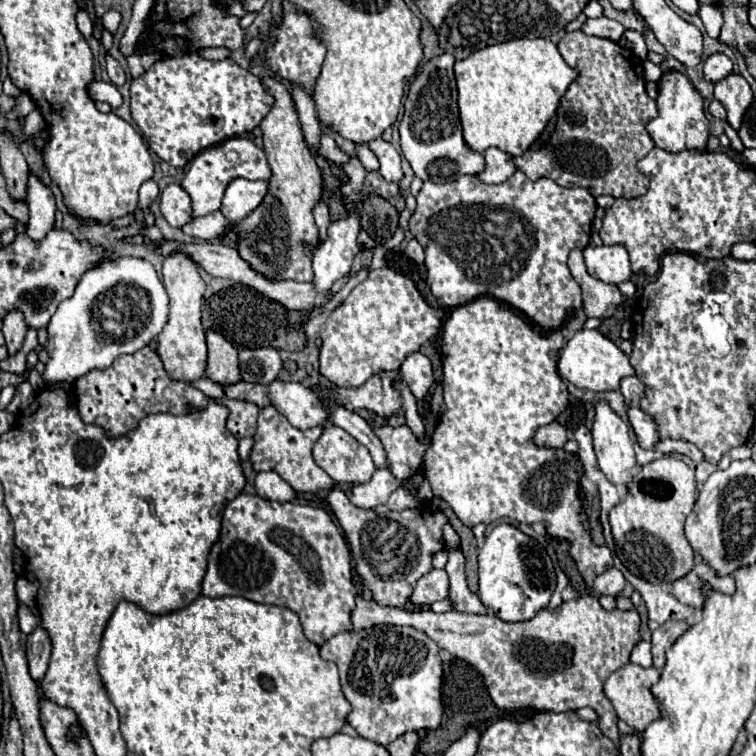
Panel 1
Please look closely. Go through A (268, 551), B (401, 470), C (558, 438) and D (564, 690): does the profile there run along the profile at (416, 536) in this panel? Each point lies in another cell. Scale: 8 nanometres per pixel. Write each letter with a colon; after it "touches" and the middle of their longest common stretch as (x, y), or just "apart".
A: touches (344, 536)
B: apart
C: apart
D: touches (386, 604)

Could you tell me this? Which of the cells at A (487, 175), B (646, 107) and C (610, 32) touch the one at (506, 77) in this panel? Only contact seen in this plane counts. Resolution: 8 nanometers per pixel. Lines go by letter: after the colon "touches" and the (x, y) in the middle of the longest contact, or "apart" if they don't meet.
A: touches (499, 149)
B: touches (571, 82)
C: apart

